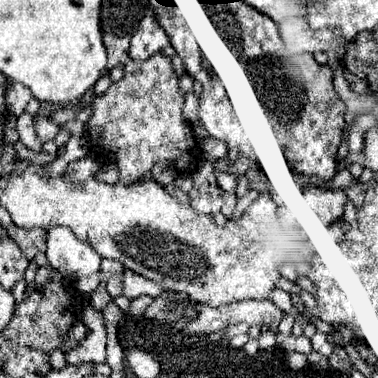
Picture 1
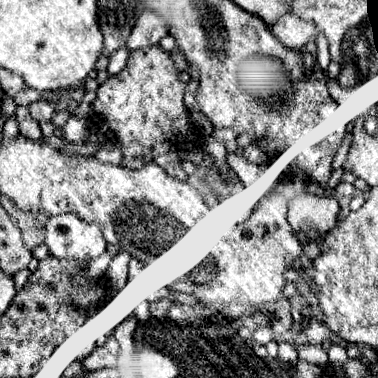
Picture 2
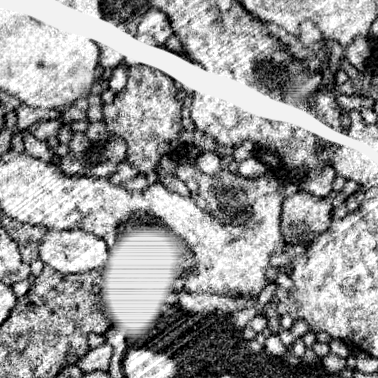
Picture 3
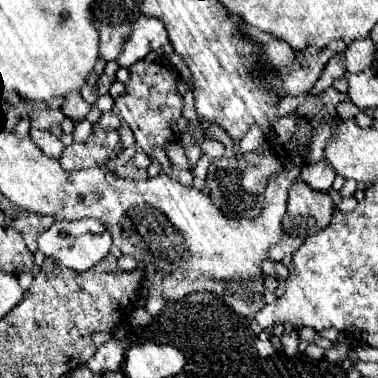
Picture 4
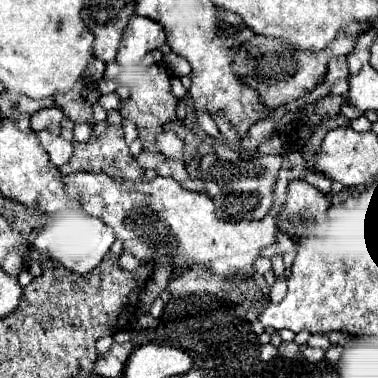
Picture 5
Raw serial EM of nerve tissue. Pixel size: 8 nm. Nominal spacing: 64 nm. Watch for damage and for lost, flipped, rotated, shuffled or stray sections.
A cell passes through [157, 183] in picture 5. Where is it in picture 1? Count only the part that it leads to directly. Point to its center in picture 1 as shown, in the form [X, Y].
[219, 264]

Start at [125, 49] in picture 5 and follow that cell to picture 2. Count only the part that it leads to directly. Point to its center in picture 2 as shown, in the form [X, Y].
[151, 29]

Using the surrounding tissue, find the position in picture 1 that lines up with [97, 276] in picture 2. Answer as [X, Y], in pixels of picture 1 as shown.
[94, 287]

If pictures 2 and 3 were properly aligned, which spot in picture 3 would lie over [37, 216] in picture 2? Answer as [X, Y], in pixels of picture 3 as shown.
[37, 232]

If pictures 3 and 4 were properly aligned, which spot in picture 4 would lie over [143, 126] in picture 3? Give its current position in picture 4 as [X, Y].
[148, 117]

